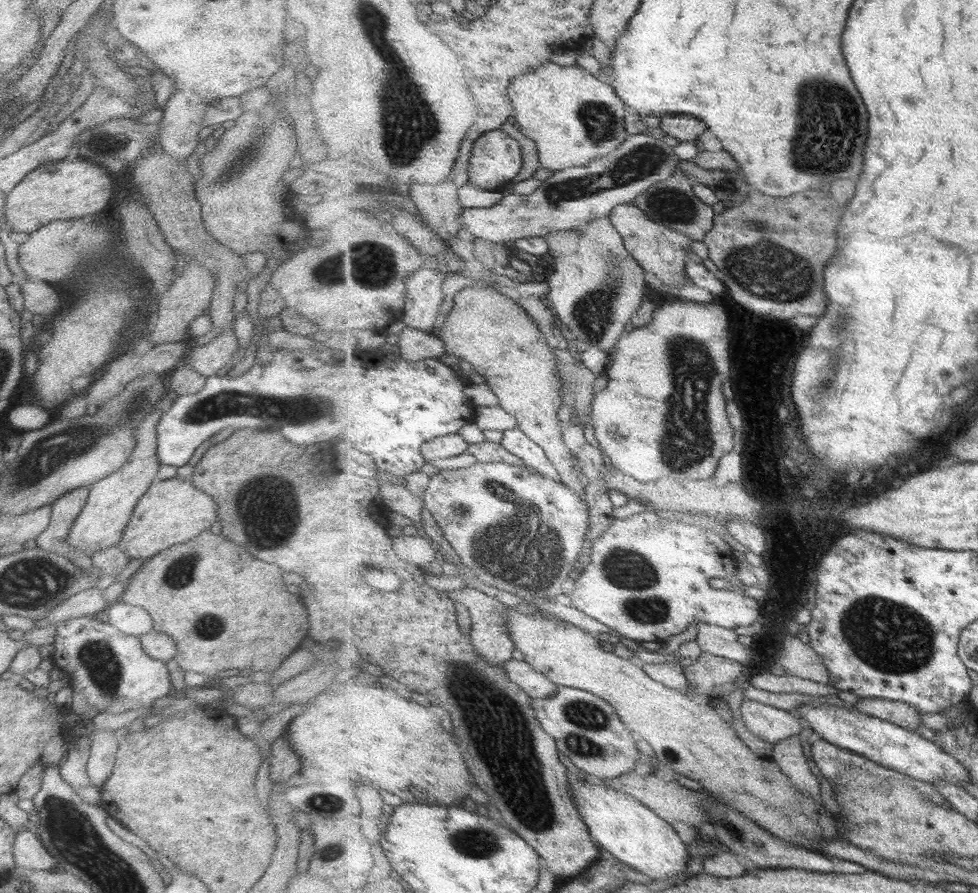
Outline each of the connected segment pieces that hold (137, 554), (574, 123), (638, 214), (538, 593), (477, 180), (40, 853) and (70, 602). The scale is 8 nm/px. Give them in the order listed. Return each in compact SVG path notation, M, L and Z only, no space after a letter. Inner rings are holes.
M171 478L154 484L138 502L126 525L120 546L131 559L150 559L168 546L188 542L210 529L219 520L218 505L208 494L194 487L191 480ZM146 542L146 546L136 546Z
M554 62L547 63L542 68L539 68L537 71L534 71L530 74L524 74L524 76L520 76L520 78L516 78L511 88L511 97L513 102L515 103L516 112L514 114L517 119L517 126L523 132L525 136L531 138L536 142L539 158L542 166L546 168L550 168L554 170L556 173L561 170L566 170L570 167L576 166L590 166L592 162L598 160L599 158L604 158L609 154L618 150L620 146L622 146L632 135L627 129L627 104L618 96L616 93L616 89L612 87L612 84L603 81L600 82L598 78L595 78L589 71L586 71L583 67L578 64L574 66L562 66L560 64L556 64Z
M620 204L610 217L614 227L623 235L627 249L645 270L653 272L666 286L681 288L690 284L687 261L692 238L652 220L649 214L636 204Z
M479 462L468 469L441 471L434 475L423 500L462 563L473 570L477 579L527 600L566 594L564 582L573 577L584 550L591 528L591 510L584 498L568 488L564 481L550 478L532 467Z
M501 129L493 130L478 139L471 160L470 183L488 190L503 190L524 166L522 146Z
M28 829L17 833L12 852L15 866L20 868L46 871L56 866L56 858L45 849L37 834Z
M94 586L67 598L56 608L53 608L47 616L43 616L42 620L54 624L55 622L86 615L96 616L98 612L106 611L110 604L104 597L103 590Z

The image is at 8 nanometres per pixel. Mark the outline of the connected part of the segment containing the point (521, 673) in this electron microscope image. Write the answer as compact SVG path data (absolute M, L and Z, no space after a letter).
M512 660L506 667L510 672L510 678L521 687L524 687L525 691L532 698L545 699L553 697L560 688L560 685L552 682L544 673L536 670L529 662Z

